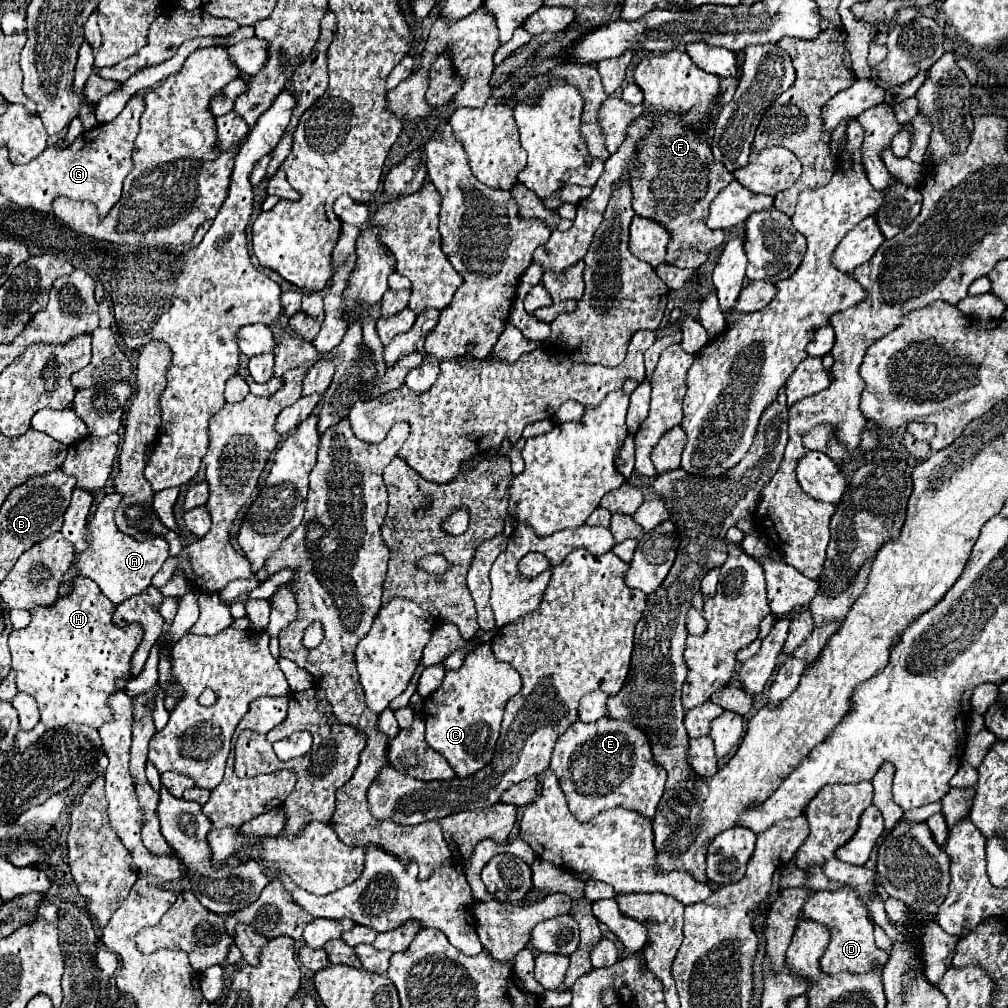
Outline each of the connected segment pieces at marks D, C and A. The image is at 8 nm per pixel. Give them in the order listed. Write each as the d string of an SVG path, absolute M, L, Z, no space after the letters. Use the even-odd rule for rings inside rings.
M842 887L842 889L834 889L834 891L812 893L806 899L806 903L802 905L798 921L800 919L818 921L830 929L830 943L820 959L822 973L834 975L840 971L848 971L848 973L860 975L860 973L868 973L872 969L882 969L882 965L886 965L888 953L874 945L874 935L872 935L874 925L868 921L868 909L866 909L864 901L858 897L856 889Z
M484 643L466 655L466 659L458 671L446 671L446 677L444 677L442 685L438 687L438 691L434 691L424 701L424 707L422 707L424 721L426 721L426 737L424 739L434 751L438 751L442 757L446 757L446 761L454 769L456 777L464 779L468 775L474 775L476 771L480 771L482 767L486 767L490 763L494 747L496 747L496 739L500 735L504 707L506 707L508 699L520 691L520 687L522 687L522 681L520 681L518 671L512 665L498 661L492 655L490 645Z
M110 493L98 505L88 525L90 527L88 547L78 555L76 565L78 575L92 579L114 605L120 605L124 599L142 593L168 557L168 543L162 537L148 537L146 541L136 541L116 529L114 509L120 503L120 499L122 497L118 493Z

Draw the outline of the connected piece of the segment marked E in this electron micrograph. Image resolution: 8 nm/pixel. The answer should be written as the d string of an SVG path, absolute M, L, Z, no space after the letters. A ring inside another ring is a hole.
M602 719L594 723L576 721L574 725L570 725L570 729L566 729L566 733L562 733L562 739L558 739L558 745L554 747L554 753L552 753L550 769L558 775L560 787L568 799L570 811L574 817L578 817L578 821L588 821L600 811L612 809L612 807L632 809L652 819L656 813L656 805L664 793L664 783L666 783L666 771L654 761L646 733L634 727L626 719L622 721Z

